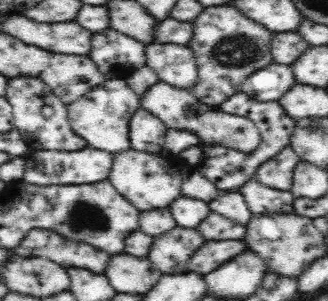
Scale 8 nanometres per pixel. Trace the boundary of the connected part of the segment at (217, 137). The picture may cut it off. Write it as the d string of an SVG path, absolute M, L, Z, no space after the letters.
M160 81L153 84L140 99L141 108L160 119L167 128L177 128L198 133L201 143L220 144L240 154L254 152L260 147L258 127L249 118L224 112L218 106L208 106L198 100L188 88L178 88Z

